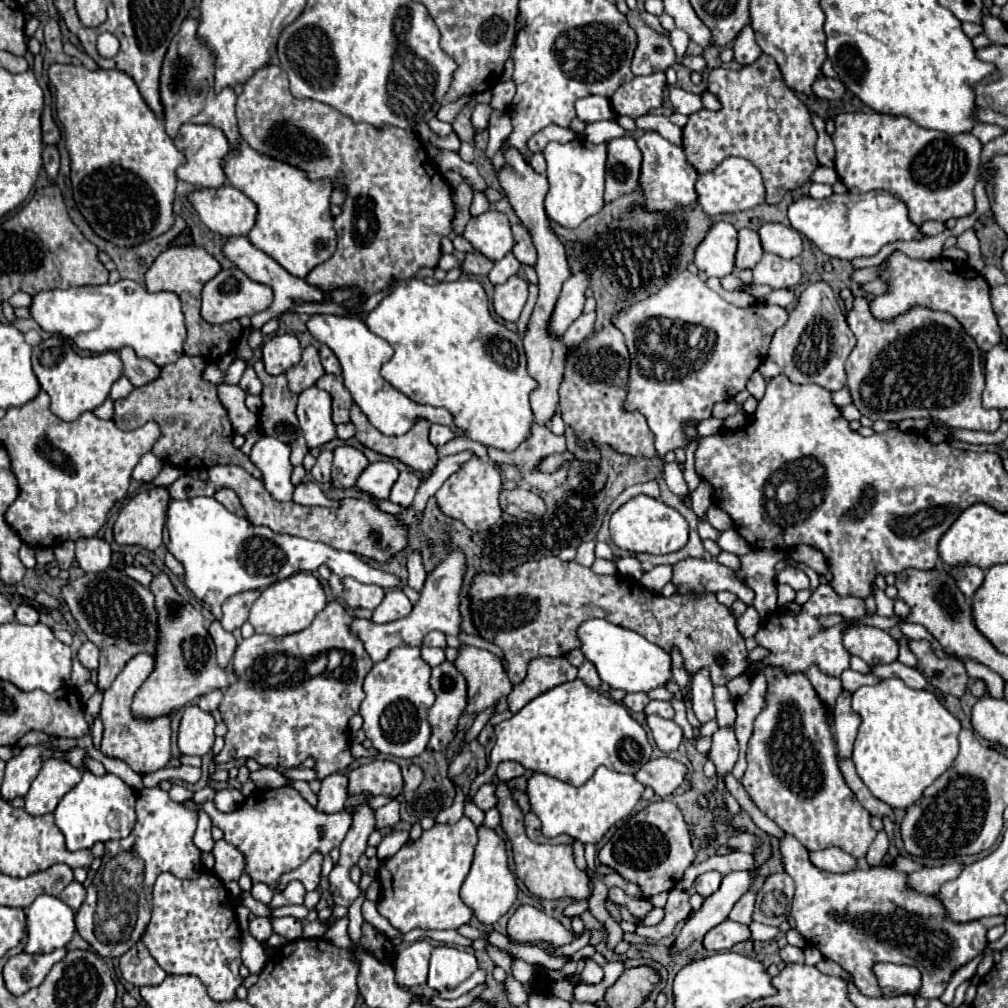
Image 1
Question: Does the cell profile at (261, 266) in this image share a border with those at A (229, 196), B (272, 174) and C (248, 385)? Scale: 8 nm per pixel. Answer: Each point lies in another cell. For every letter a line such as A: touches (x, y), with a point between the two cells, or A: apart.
A: touches (236, 236)
B: touches (273, 259)
C: apart

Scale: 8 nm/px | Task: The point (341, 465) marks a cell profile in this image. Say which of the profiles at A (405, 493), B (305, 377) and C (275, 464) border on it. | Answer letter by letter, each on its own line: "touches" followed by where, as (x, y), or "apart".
A: apart
B: apart
C: apart

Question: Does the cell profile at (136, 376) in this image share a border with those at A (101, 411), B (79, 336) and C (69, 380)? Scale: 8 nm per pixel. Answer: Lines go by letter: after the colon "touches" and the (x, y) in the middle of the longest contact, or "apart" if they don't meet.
A: apart
B: touches (139, 355)
C: touches (120, 361)

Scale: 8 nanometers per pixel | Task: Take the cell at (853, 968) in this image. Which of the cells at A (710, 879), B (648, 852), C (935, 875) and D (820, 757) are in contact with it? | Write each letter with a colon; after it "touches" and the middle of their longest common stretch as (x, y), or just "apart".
A: apart
B: apart
C: touches (914, 890)
D: touches (798, 841)

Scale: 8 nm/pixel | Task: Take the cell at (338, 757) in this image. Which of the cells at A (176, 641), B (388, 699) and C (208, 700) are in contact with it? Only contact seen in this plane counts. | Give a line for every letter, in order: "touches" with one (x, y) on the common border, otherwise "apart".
A: touches (234, 682)
B: touches (363, 689)
C: touches (220, 702)

